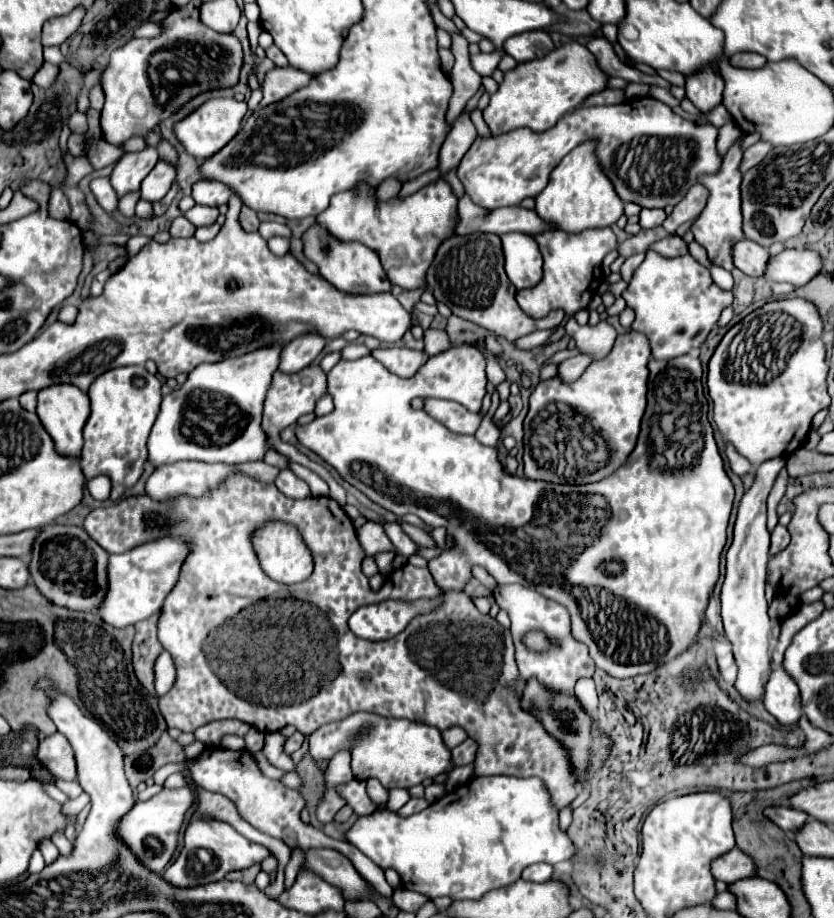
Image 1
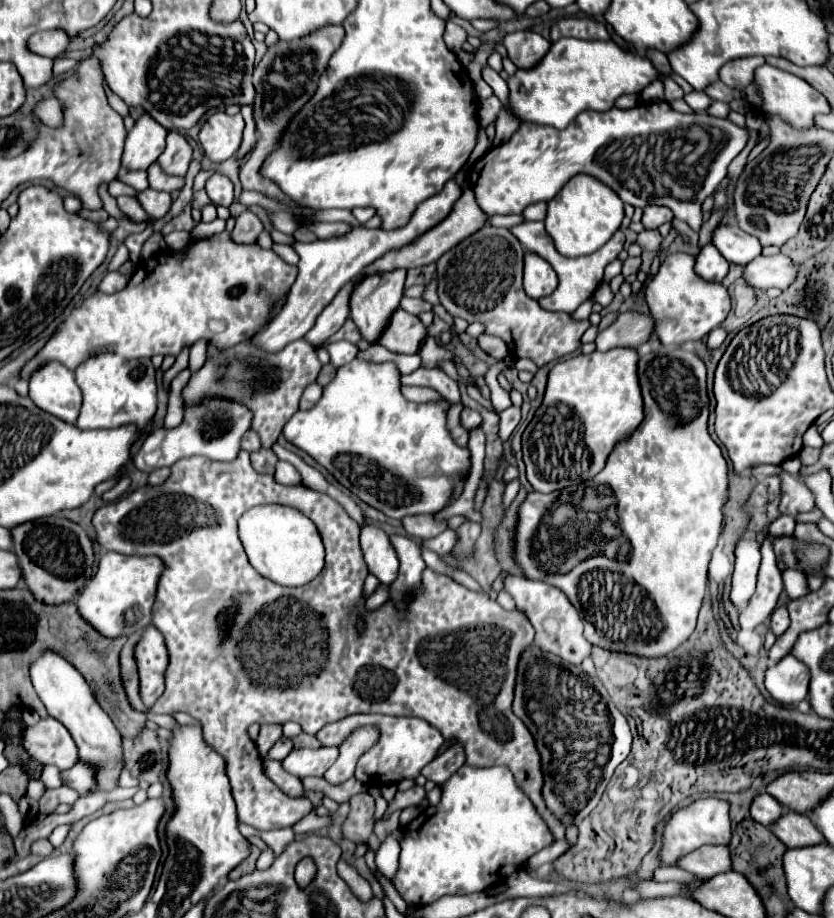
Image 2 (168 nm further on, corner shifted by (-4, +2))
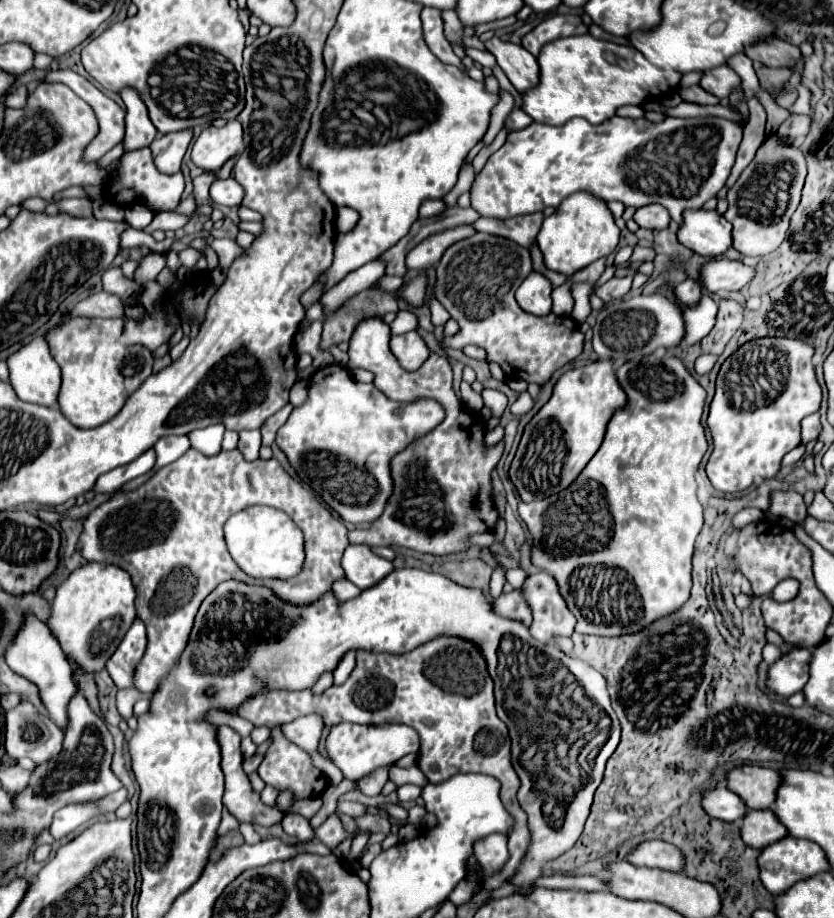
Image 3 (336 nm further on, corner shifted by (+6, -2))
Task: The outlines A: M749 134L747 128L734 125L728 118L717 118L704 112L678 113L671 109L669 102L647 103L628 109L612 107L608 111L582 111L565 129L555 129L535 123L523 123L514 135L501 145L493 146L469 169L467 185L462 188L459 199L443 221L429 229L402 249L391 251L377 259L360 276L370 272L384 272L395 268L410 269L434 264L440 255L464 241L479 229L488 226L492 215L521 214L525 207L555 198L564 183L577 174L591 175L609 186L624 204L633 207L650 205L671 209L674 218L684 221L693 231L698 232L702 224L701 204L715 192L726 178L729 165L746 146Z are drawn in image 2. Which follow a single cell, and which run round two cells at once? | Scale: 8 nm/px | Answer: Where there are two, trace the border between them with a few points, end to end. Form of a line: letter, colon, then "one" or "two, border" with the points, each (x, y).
A: two, border (468, 183), (474, 193), (477, 205), (491, 216)

